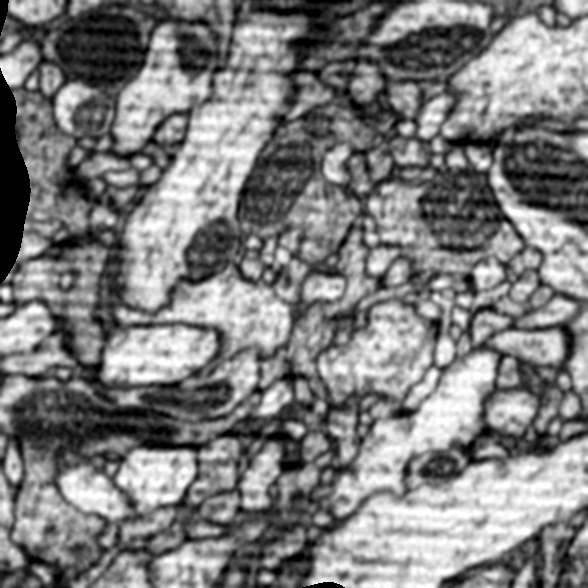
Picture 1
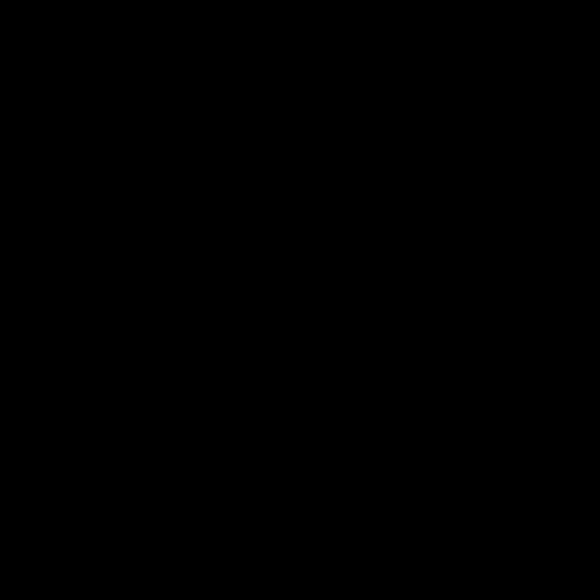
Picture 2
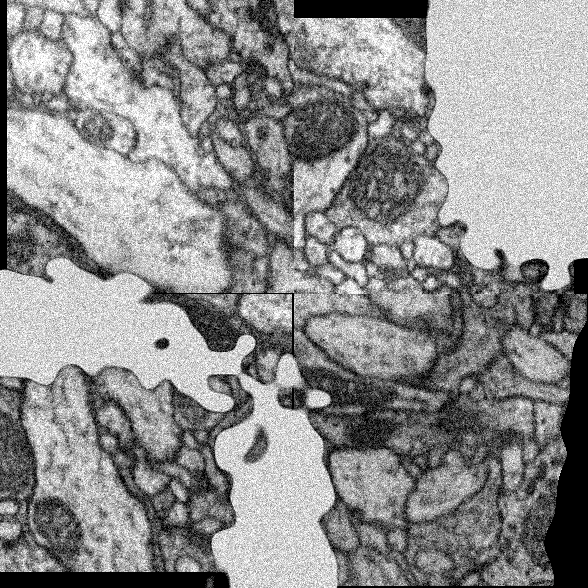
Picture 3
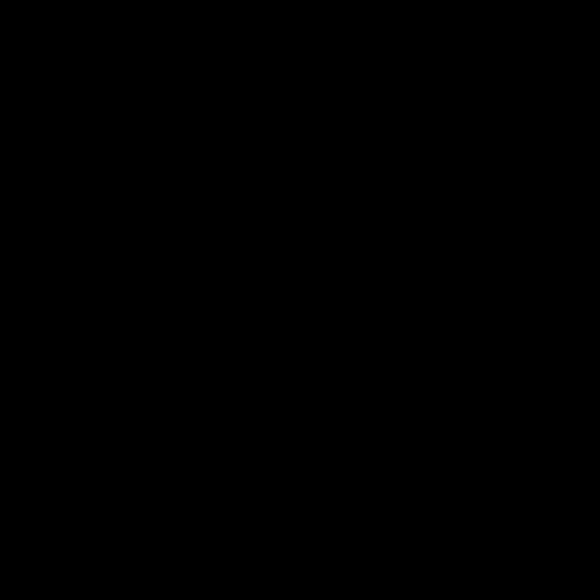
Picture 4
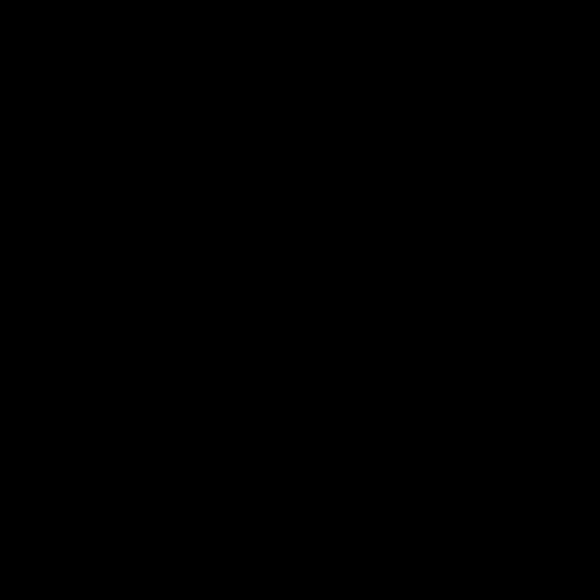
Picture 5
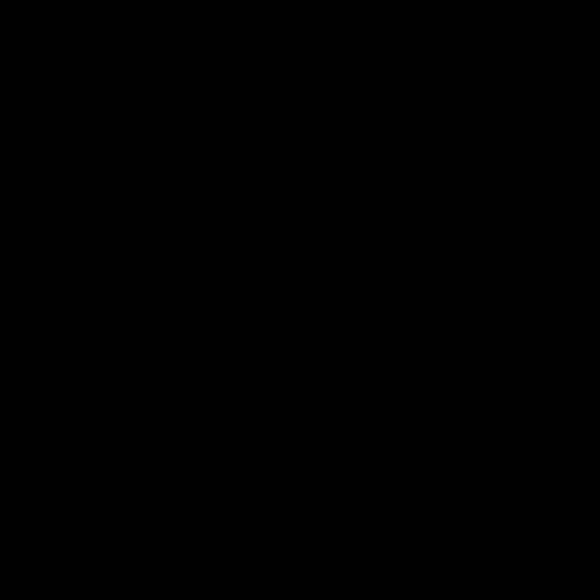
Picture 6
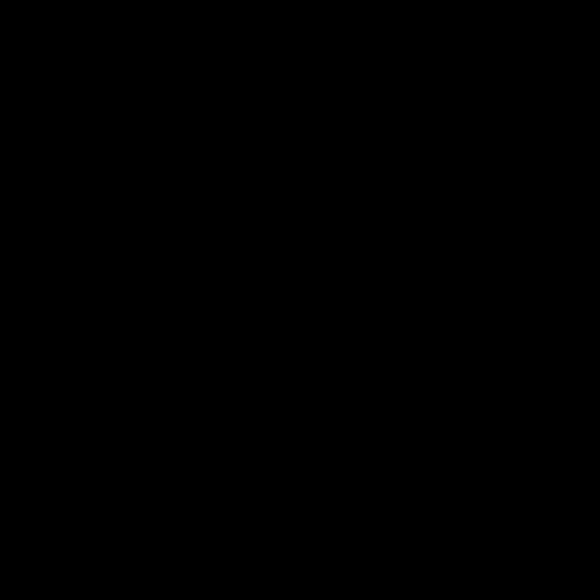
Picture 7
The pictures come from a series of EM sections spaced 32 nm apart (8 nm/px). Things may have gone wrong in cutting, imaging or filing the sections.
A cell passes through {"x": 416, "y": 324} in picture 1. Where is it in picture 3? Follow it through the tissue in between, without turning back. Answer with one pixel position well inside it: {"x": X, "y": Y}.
{"x": 170, "y": 16}

